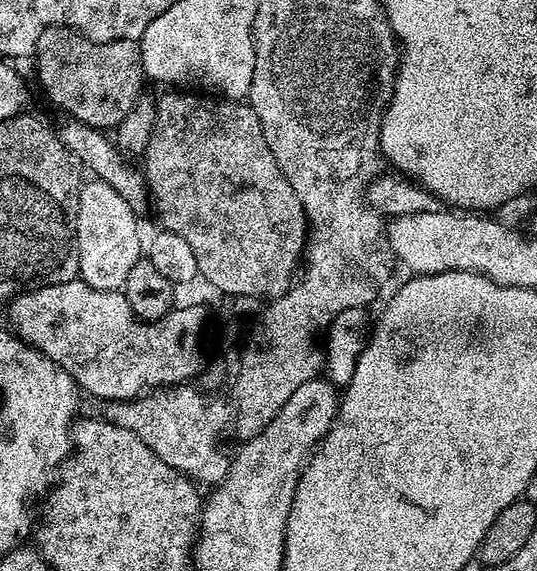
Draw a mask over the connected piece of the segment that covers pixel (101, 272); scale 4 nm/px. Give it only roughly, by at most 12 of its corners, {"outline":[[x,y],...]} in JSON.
{"outline":[[103,180],[79,190],[79,275],[118,292],[140,217]]}

